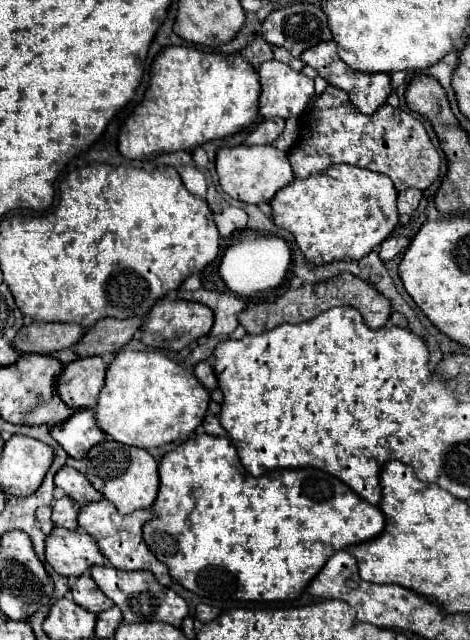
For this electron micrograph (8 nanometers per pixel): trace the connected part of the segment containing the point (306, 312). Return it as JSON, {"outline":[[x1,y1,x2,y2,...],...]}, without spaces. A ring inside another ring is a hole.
{"outline":[[342,272,330,280,324,280,324,282,304,284,300,288,292,288,286,294,282,294,280,298,276,298,274,302,252,304,238,314,238,322,246,328,248,334,260,334,260,332,268,332,280,324,288,324,288,322,298,324,298,322,310,320,310,318,318,316,320,312,326,312,334,306,354,306,362,314,364,322,370,328,382,328,382,326,386,326,386,322,390,318,390,300,386,296,382,296,376,288,372,288,364,280,358,280,356,276]]}

